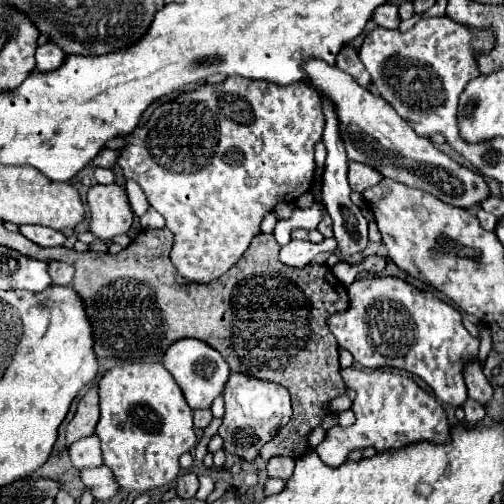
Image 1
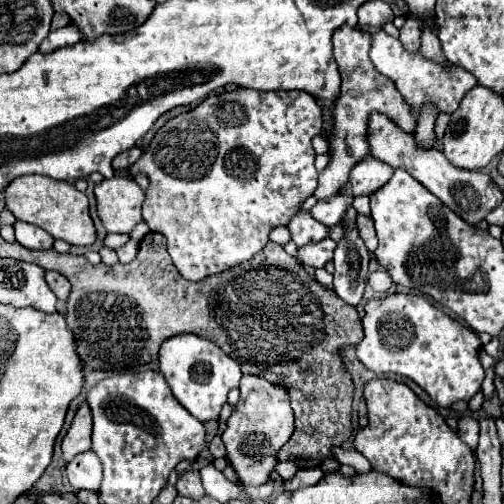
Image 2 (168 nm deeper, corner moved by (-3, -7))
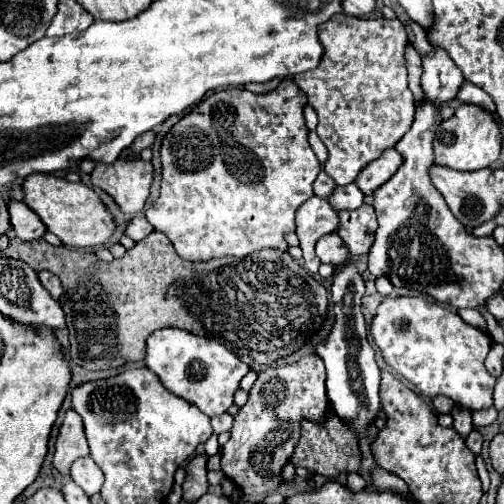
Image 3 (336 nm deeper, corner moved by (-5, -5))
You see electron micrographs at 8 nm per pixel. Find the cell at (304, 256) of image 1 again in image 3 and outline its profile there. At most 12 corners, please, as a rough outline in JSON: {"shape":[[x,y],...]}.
{"shape":[[339,235],[317,241],[321,263],[341,265],[349,257]]}

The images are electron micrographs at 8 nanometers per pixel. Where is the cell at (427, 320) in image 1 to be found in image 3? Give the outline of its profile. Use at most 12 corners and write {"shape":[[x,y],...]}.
{"shape":[[422,295],[369,331],[421,395],[493,405],[491,337]]}

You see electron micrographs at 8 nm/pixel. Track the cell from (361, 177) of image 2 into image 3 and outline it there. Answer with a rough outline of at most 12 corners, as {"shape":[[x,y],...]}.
{"shape":[[383,151],[355,179],[365,195],[389,181],[399,169],[401,155]]}

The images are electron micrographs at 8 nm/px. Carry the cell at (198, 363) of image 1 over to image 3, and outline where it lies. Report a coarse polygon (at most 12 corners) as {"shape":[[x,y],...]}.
{"shape":[[173,327],[147,339],[167,391],[209,417],[233,405],[249,365]]}

